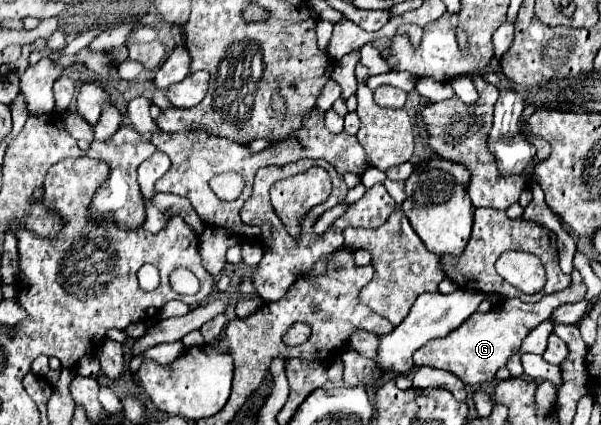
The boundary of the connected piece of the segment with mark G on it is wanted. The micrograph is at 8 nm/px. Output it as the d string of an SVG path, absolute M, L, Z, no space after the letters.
M579 284L579 286L569 286L563 292L543 296L543 300L539 300L535 304L525 304L517 298L505 300L487 314L475 312L473 318L463 322L455 332L447 334L447 338L430 340L413 354L413 360L417 366L431 366L431 368L453 372L467 386L487 384L495 378L495 372L505 366L509 356L519 352L523 338L537 324L547 320L557 306L567 304L567 302L579 302L583 296L585 296L585 284Z

